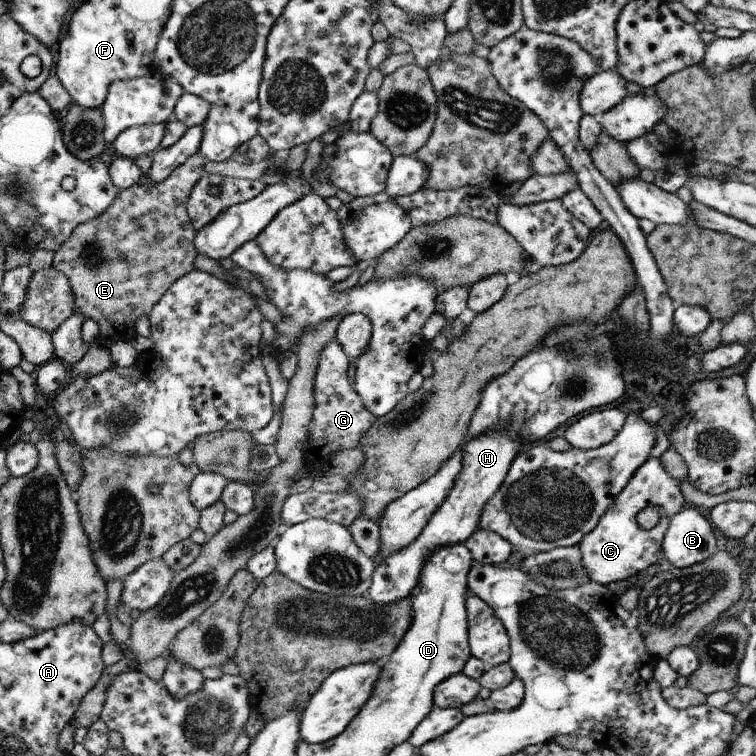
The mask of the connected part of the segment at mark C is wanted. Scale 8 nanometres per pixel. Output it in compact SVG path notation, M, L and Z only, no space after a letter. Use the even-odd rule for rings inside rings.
M651 457L645 464L640 466L639 470L632 476L628 485L616 496L614 503L608 508L608 511L600 518L598 525L589 534L586 534L582 541L577 545L581 553L582 567L590 581L595 581L600 585L612 584L619 580L627 580L640 575L649 567L658 564L658 560L663 558L663 541L666 530L670 525L670 517L679 514L686 508L686 500L681 492L680 482L674 480L661 464L658 457ZM649 505L661 507L662 517L660 522L652 529L644 529L637 522L637 515Z

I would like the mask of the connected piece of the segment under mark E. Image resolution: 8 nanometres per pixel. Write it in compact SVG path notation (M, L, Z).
M195 153L165 180L154 183L146 179L120 191L112 205L100 217L76 228L68 241L55 251L53 267L70 280L75 298L74 314L81 315L85 321L96 322L99 334L134 334L132 328L136 320L152 314L156 304L164 298L173 284L195 268L193 265L198 253L194 240L197 231L188 217L187 201L194 186L202 178L204 164L206 160L202 155Z

